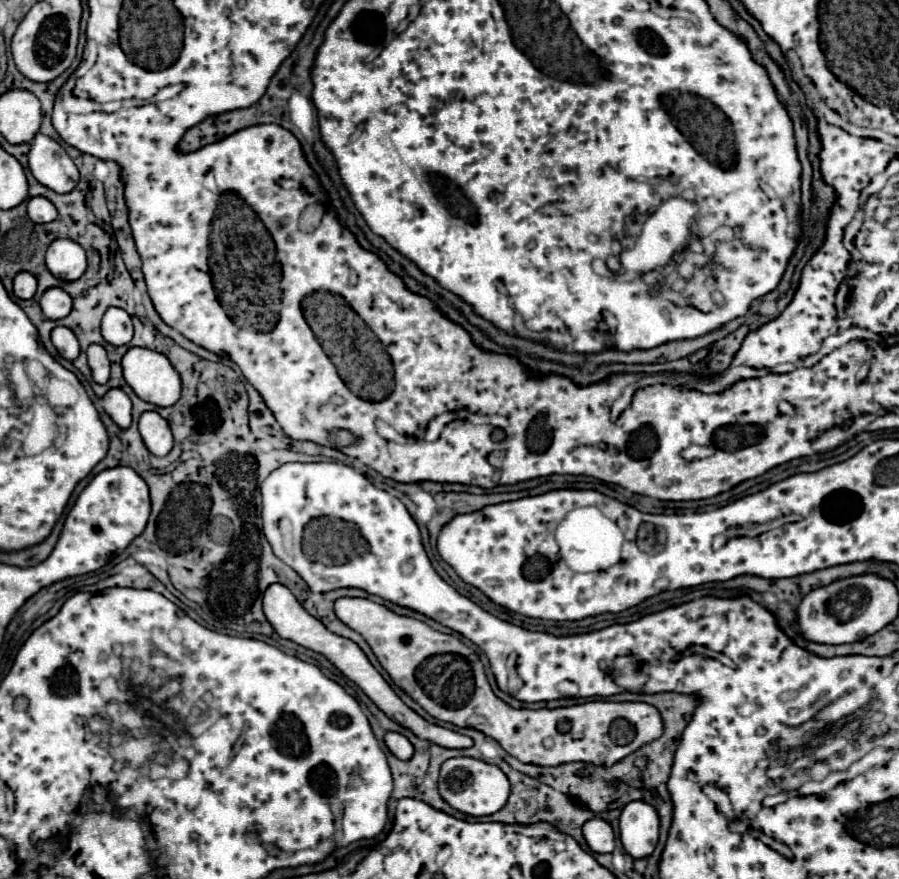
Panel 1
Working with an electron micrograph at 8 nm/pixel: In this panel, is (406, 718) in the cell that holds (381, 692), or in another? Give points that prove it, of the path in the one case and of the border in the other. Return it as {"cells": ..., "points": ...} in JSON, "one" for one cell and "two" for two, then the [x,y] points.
{"cells":"one","points":[[395,708]]}

